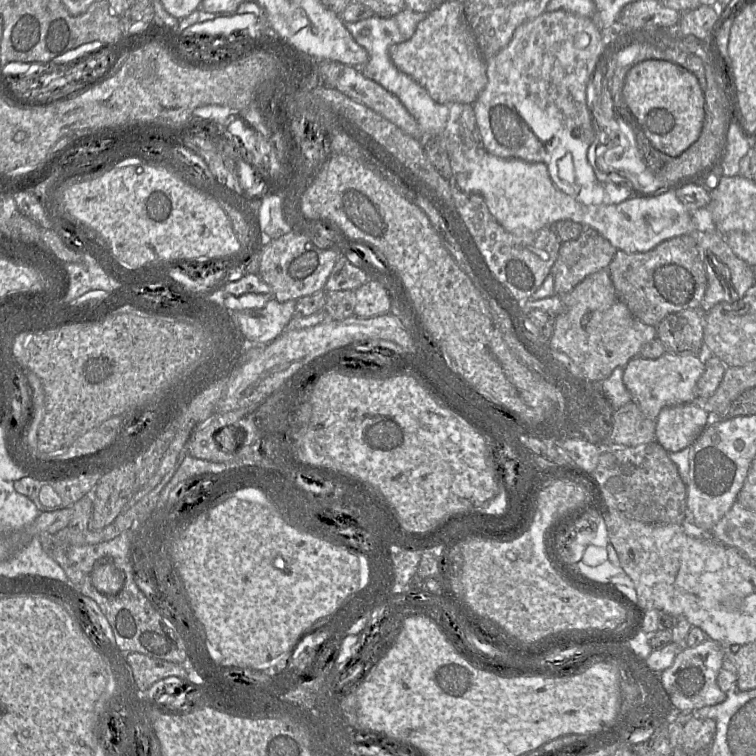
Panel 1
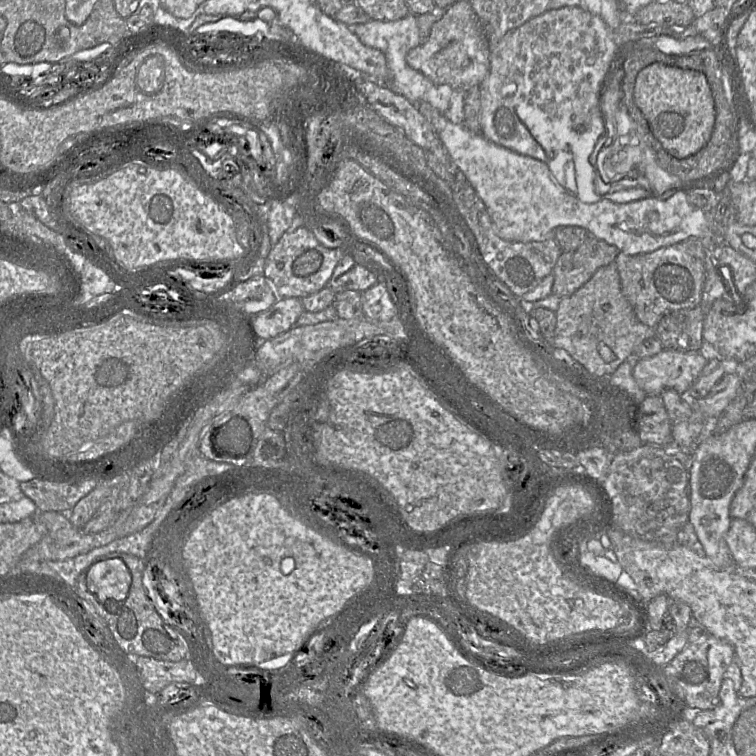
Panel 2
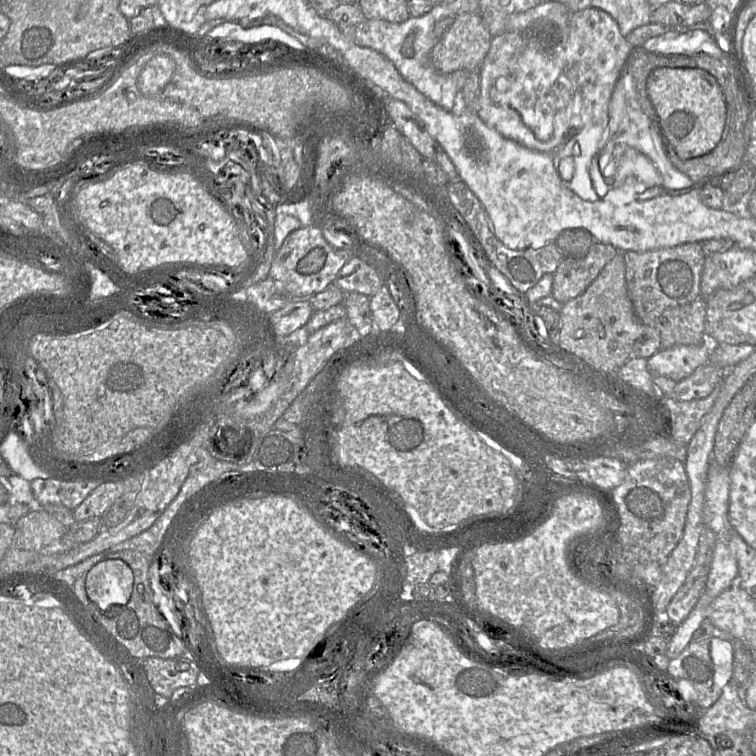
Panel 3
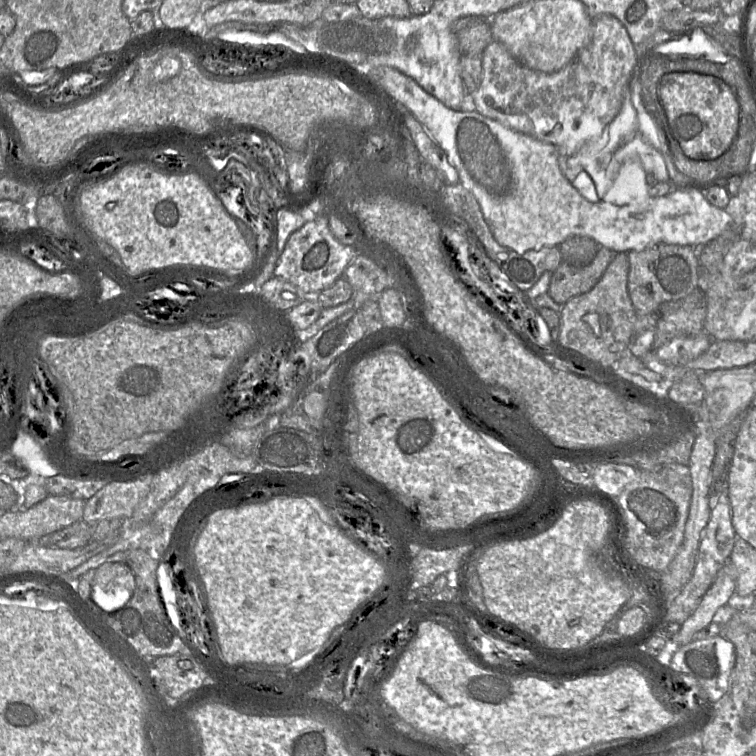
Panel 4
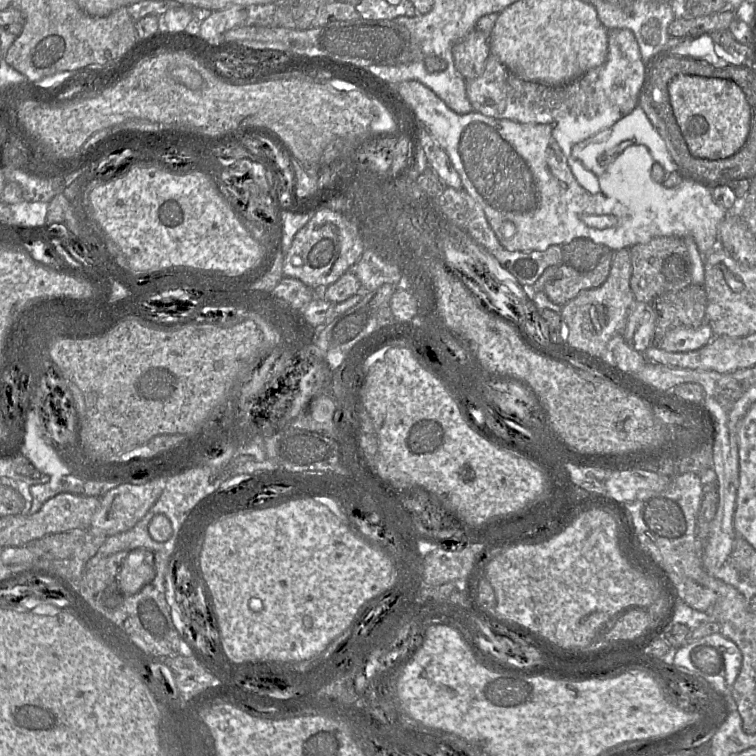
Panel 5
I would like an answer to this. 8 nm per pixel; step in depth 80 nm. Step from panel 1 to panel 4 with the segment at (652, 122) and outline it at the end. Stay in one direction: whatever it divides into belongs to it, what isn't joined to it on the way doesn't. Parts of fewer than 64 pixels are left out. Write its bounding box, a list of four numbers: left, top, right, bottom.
[654,71,740,160]

